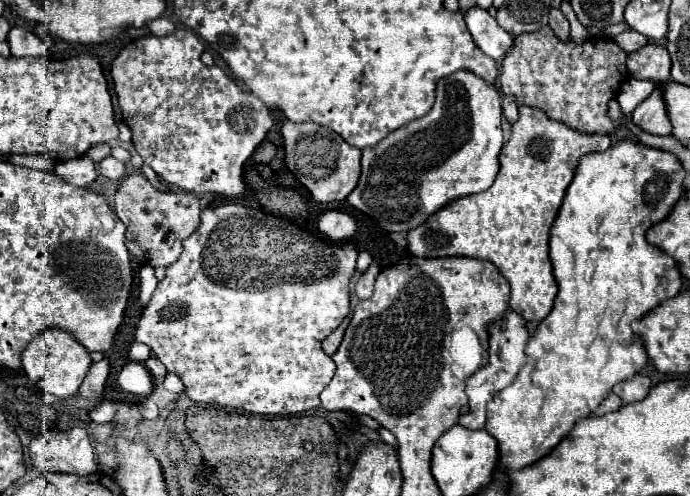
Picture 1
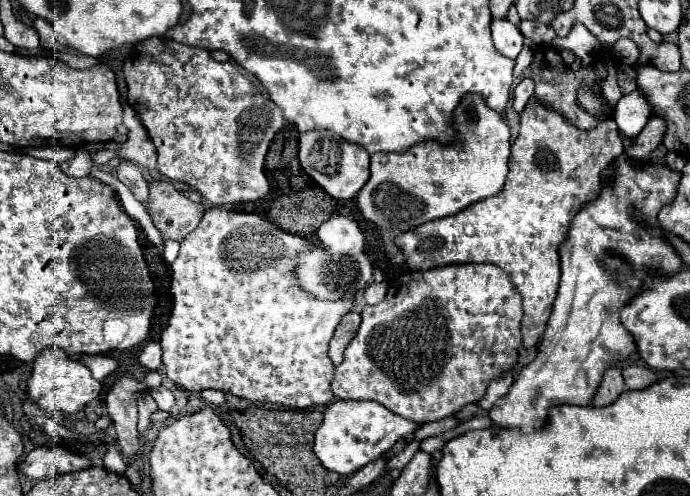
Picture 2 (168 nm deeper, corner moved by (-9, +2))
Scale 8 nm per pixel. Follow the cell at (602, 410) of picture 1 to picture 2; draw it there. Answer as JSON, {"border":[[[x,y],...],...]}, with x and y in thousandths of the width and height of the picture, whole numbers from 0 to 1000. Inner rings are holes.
{"border":[[[880,740],[877,744],[877,756],[871,764],[871,776],[859,800],[859,817],[862,821],[877,821],[883,813],[888,813],[906,784],[906,772],[903,772],[903,756],[894,740]]]}

